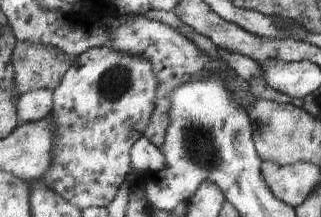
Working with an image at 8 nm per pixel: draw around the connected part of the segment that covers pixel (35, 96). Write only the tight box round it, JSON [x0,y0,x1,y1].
[17,89,54,124]

